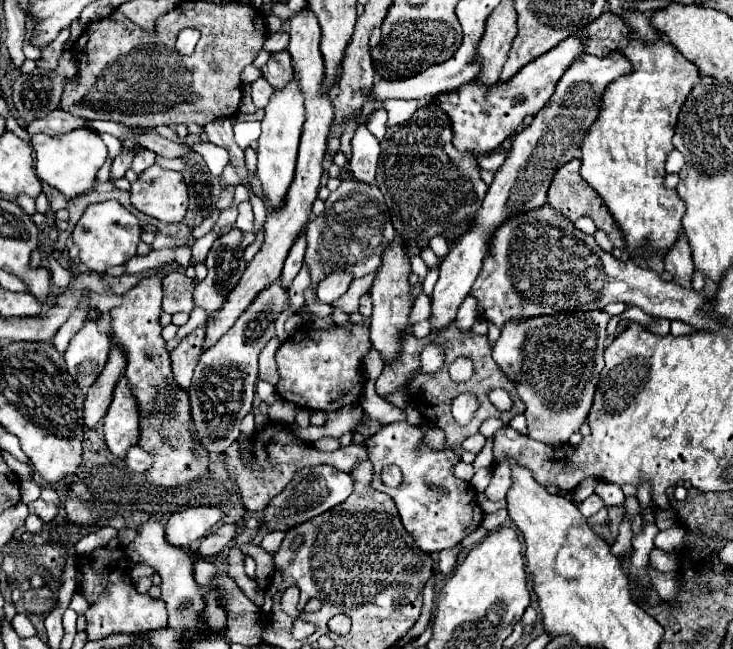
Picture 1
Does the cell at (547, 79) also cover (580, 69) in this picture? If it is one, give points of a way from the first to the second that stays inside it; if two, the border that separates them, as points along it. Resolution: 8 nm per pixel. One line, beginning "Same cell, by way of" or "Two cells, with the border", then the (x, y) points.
Two cells, with the border (544, 107), (546, 107), (547, 102), (555, 93), (557, 82), (559, 82), (561, 76), (565, 75), (565, 72), (577, 58), (586, 53)

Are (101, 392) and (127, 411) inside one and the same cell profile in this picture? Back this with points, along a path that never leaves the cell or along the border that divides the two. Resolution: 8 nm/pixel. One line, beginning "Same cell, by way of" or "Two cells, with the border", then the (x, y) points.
Two cells, with the border (100, 426), (111, 405), (113, 390), (119, 378), (124, 375)

